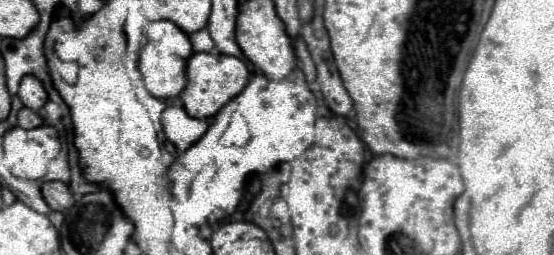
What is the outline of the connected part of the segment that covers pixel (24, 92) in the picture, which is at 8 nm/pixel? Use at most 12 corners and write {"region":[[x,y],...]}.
{"region":[[32,75],[22,79],[18,97],[32,111],[46,103],[46,91]]}

